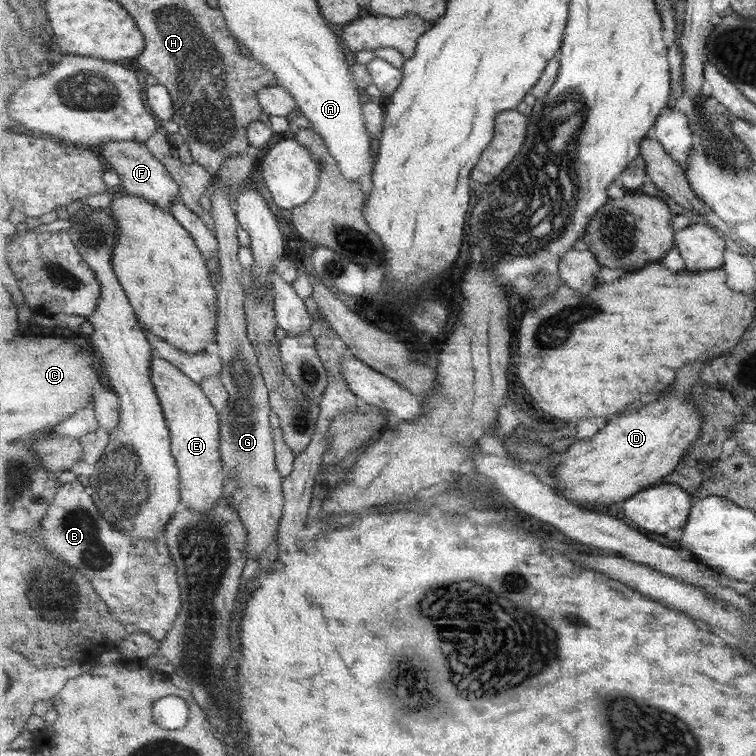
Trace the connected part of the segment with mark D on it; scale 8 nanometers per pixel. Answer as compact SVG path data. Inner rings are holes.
M665 398L653 404L647 404L631 414L625 412L623 416L613 418L597 436L593 438L577 439L565 453L563 460L557 465L554 472L556 490L565 498L585 506L589 504L615 504L635 496L638 492L645 491L662 482L664 476L671 474L674 468L680 466L681 459L685 456L693 442L701 432L701 414L687 398Z

